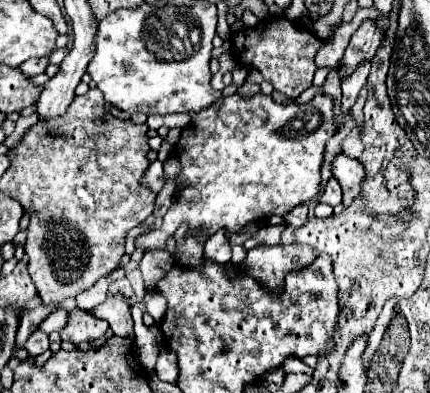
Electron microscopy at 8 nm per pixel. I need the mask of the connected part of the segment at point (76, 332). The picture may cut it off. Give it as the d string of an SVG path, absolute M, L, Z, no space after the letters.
M75 308L69 312L69 322L61 330L61 340L73 342L73 344L91 342L91 340L103 338L107 328L109 328L109 324L105 320L99 320L93 314Z

